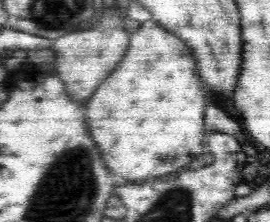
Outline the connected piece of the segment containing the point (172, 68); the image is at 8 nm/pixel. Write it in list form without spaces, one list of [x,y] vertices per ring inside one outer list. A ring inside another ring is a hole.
[[[147,20],[138,32],[131,34],[130,48],[124,60],[118,64],[114,74],[102,82],[102,86],[86,100],[86,120],[90,124],[92,136],[104,156],[106,166],[112,174],[120,174],[132,184],[142,181],[161,180],[158,176],[172,174],[186,168],[188,156],[180,148],[202,148],[204,142],[204,106],[208,100],[208,90],[200,76],[196,74],[196,62],[180,38],[160,28],[156,22]]]

